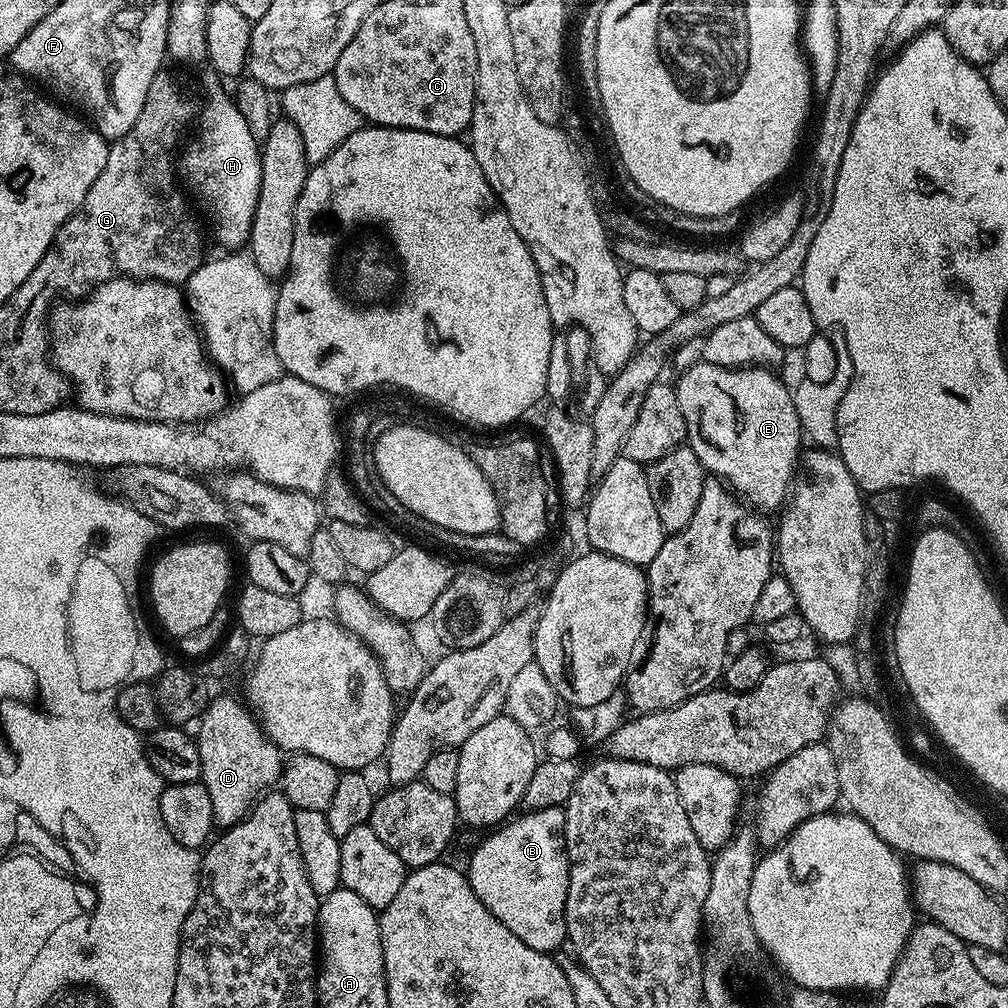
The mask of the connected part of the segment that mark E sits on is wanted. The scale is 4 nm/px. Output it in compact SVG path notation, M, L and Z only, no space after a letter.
M701 362L679 373L680 381L674 384L682 418L686 418L687 447L698 454L705 473L724 481L745 504L764 514L772 514L787 501L802 455L798 410L794 410L789 385L784 385L776 375L767 368L723 368Z

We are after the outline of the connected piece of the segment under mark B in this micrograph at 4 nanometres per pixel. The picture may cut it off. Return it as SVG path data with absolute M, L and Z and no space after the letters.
M543 808L533 812L525 811L524 816L517 815L509 819L503 826L489 831L488 836L472 852L468 860L466 875L474 894L510 930L510 934L518 934L526 946L539 952L555 953L556 947L565 943L568 931L566 930L566 898L570 886L568 873L568 851L566 850L566 818L564 808Z

